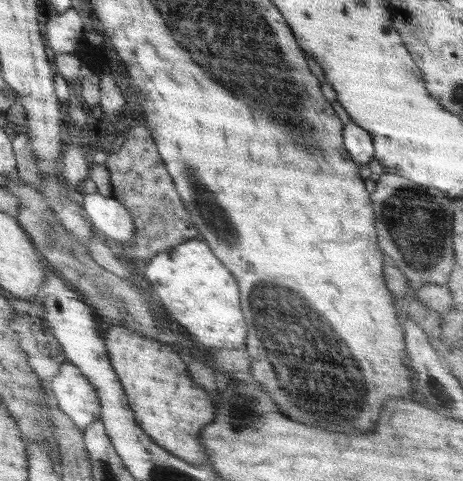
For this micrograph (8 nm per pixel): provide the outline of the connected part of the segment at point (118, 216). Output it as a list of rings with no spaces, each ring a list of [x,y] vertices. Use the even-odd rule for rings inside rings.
[[[96,192],[80,195],[78,201],[88,221],[107,240],[133,240],[135,225],[132,216],[115,197],[106,197]]]

